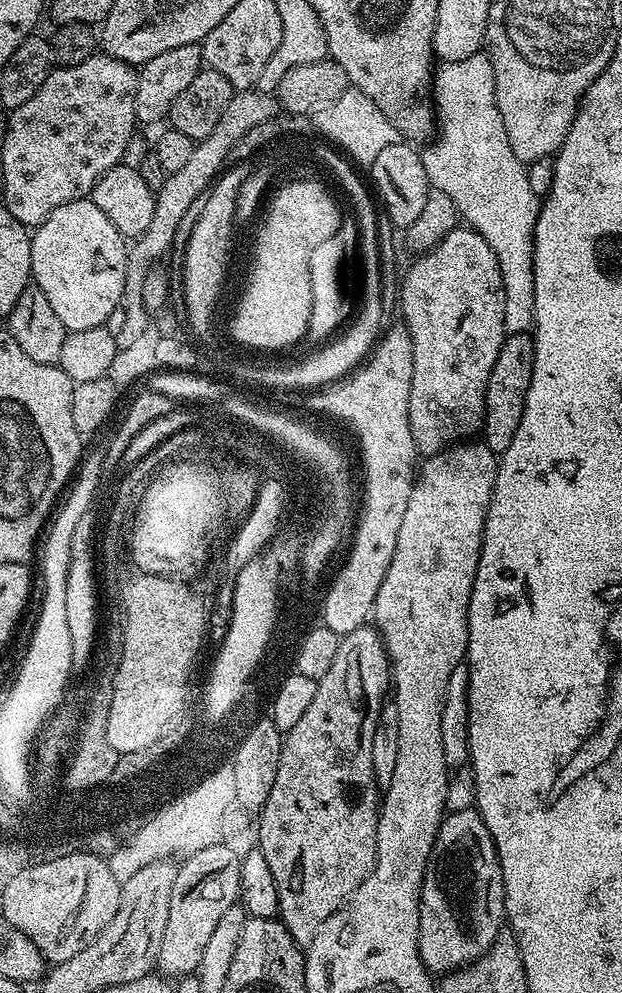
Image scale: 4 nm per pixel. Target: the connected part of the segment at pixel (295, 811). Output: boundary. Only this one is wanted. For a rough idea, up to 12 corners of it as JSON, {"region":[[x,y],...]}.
{"region":[[341,639],[283,733],[258,850],[290,930],[376,865],[372,740],[390,665]]}

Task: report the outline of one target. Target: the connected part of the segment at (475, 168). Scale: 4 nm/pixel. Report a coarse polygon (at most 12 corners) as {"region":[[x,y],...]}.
{"region":[[492,57],[434,72],[433,189],[494,250],[505,333],[534,324],[542,200]]}

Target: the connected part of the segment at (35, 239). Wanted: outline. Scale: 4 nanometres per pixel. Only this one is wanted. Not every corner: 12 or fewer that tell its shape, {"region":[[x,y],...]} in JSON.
{"region":[[85,198],[31,237],[32,280],[65,330],[107,325],[129,249]]}

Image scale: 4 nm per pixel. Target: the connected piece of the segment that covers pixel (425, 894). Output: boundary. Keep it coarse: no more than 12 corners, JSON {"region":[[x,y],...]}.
{"region":[[475,807],[440,821],[420,888],[429,973],[488,955],[504,875]]}

